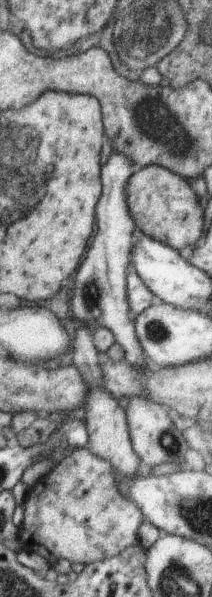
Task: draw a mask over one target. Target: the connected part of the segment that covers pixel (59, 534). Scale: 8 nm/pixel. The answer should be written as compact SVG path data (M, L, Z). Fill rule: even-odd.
M89 448L68 456L30 489L20 532L21 548L39 553L50 564L70 560L89 565L118 556L132 546L143 512L121 491L117 474Z

